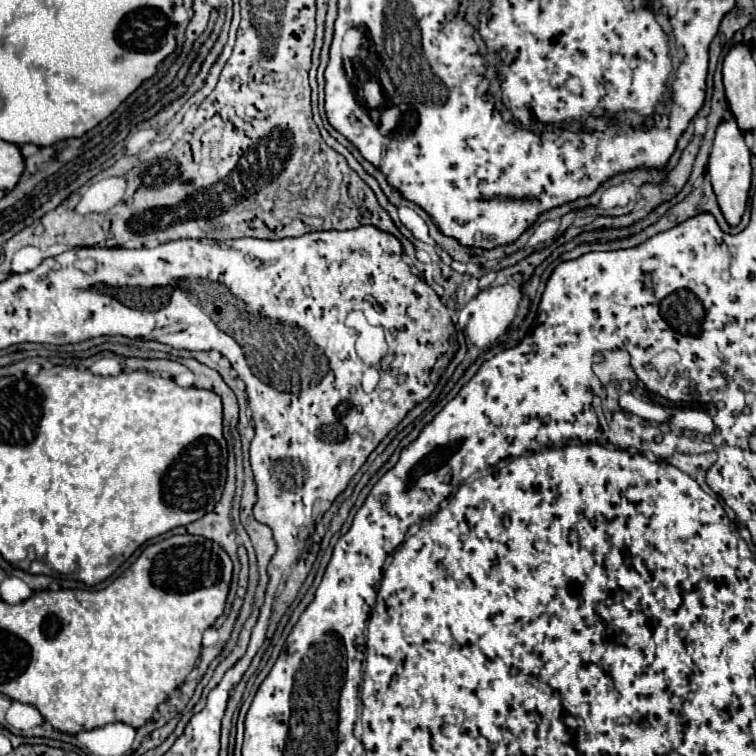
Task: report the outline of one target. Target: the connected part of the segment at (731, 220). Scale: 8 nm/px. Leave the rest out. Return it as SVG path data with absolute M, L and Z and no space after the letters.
M733 117L721 121L721 125L717 127L709 163L707 163L707 171L709 171L713 191L717 193L717 201L719 201L719 207L721 207L727 223L737 225L745 211L749 187L751 187L751 153L749 153L749 147L745 145L743 131L739 129L739 125Z

